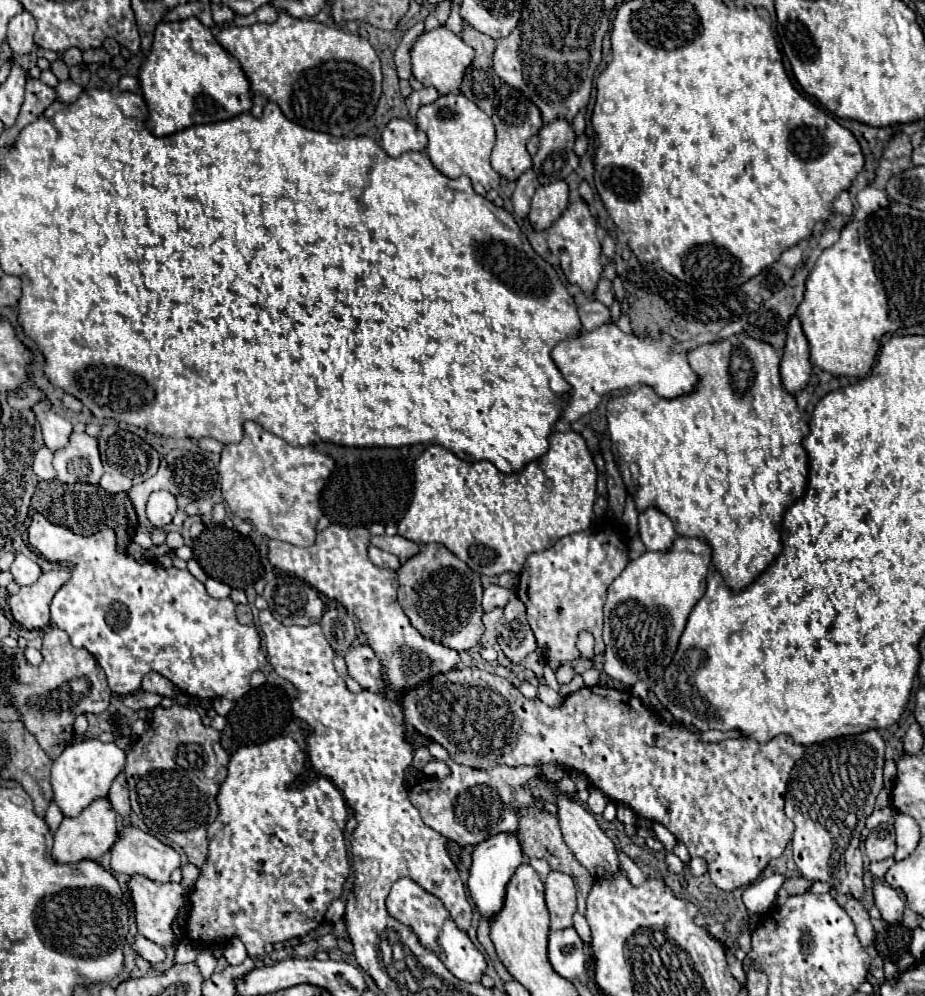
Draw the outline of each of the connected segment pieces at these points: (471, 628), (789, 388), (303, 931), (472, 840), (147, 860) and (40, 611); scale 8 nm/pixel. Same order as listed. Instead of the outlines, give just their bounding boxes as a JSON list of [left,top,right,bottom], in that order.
[[398,544,484,652],[780,316,812,394],[188,736,350,958],[408,742,540,846],[112,812,188,897],[10,570,70,630]]

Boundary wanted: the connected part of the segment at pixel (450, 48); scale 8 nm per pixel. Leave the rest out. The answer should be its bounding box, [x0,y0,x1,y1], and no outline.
[412,26,474,96]

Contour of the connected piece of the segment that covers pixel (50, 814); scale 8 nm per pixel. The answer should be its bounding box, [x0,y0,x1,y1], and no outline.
[46,802,64,832]

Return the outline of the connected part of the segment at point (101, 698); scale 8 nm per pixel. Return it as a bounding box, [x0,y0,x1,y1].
[6,626,112,758]

